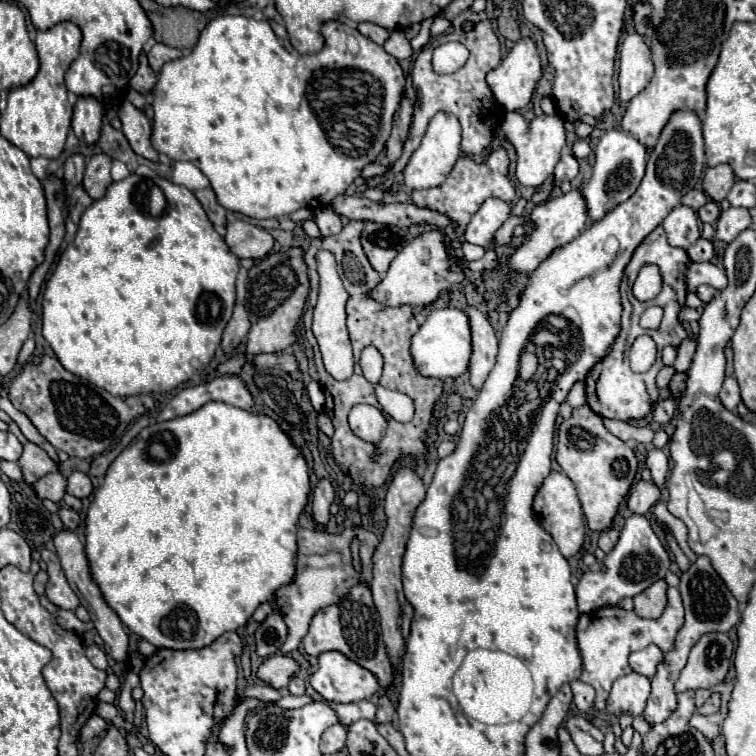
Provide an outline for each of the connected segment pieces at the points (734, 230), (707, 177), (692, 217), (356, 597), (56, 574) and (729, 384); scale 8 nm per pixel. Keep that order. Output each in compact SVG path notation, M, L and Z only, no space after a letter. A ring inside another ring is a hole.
M730 208L720 214L716 222L716 234L714 240L722 240L724 244L730 244L742 230L750 228L750 212L746 208Z
M728 164L706 168L702 186L704 186L704 194L710 200L720 204L726 198L726 194L730 192L732 184L734 184L734 172L732 172L732 168Z
M676 206L666 220L662 222L668 244L676 248L690 248L698 238L700 238L700 226L698 226L698 216L692 208L682 208Z
M364 582L350 588L350 592L340 600L340 604L332 604L332 606L318 610L310 622L308 634L304 636L302 644L304 644L306 654L310 656L318 656L328 650L336 650L344 654L352 662L370 670L376 676L380 688L386 688L392 682L392 664L388 660L388 652L382 642L378 612L372 602L371 590Z
M42 550L42 560L46 562L46 570L48 570L48 584L46 584L46 596L48 600L64 610L76 610L80 606L78 596L72 592L72 588L66 582L66 576L58 564L58 556L54 552Z
M726 378L720 390L720 400L728 410L736 410L738 402L740 402L740 388L736 378Z

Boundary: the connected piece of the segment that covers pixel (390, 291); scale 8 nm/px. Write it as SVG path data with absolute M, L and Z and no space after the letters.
M424 232L398 252L386 276L368 292L368 296L384 306L428 306L438 298L442 290L452 286L452 282L460 282L464 278L460 270L452 272L452 264L458 266L460 260L448 258L448 248L446 240L442 238L442 232Z

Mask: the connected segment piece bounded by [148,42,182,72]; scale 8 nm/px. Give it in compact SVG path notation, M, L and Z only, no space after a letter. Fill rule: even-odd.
M156 42L148 52L148 62L150 62L150 68L154 68L154 72L160 72L162 64L176 60L176 58L182 58L182 52L178 48L172 48L160 42Z

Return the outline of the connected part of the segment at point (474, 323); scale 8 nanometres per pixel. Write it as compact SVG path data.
M468 306L464 310L470 320L470 332L472 332L472 358L470 358L470 382L478 390L482 388L486 376L494 368L496 354L498 354L498 338L486 320L486 316L474 308Z

